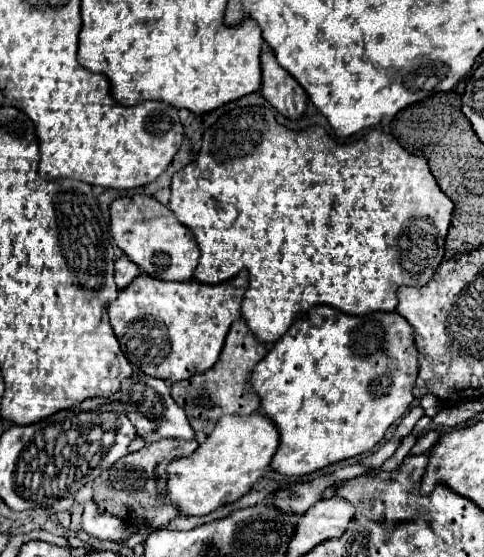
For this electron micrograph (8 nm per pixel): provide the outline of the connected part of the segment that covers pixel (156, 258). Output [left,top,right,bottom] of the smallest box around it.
[110,195,200,281]

